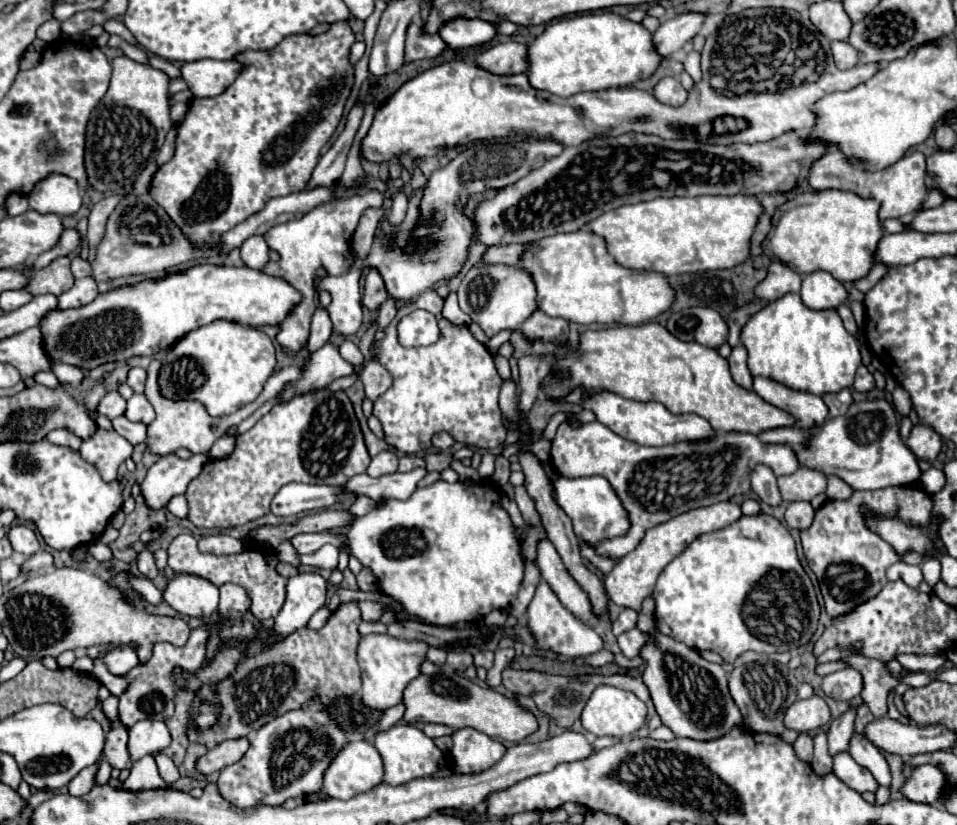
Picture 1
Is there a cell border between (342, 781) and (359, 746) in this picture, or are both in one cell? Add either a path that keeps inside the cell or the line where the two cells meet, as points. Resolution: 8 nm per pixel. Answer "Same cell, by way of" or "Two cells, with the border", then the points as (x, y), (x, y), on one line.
Same cell, by way of (352, 772), (354, 758)

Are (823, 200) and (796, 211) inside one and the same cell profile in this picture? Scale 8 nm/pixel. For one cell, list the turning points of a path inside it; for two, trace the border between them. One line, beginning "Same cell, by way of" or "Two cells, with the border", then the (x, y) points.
Same cell, by way of (817, 206)

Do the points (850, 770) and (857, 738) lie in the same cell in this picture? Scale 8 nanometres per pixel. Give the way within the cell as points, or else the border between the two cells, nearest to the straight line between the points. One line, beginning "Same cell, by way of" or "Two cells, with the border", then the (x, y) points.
Two cells, with the border (848, 752), (856, 763), (871, 770), (881, 787)

